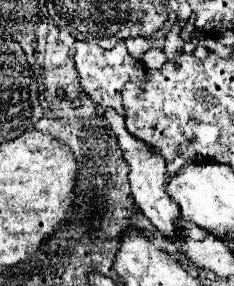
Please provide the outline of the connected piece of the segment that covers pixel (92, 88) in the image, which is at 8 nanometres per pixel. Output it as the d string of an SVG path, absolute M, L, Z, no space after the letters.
M119 40L117 46L113 50L103 50L99 46L93 44L85 44L85 42L75 42L75 70L77 70L77 78L79 84L83 88L83 92L97 104L103 106L105 110L115 108L119 114L125 114L123 110L123 102L121 102L121 90L127 82L133 84L143 84L145 82L145 66L139 60L133 60L133 56L129 54L125 40Z

